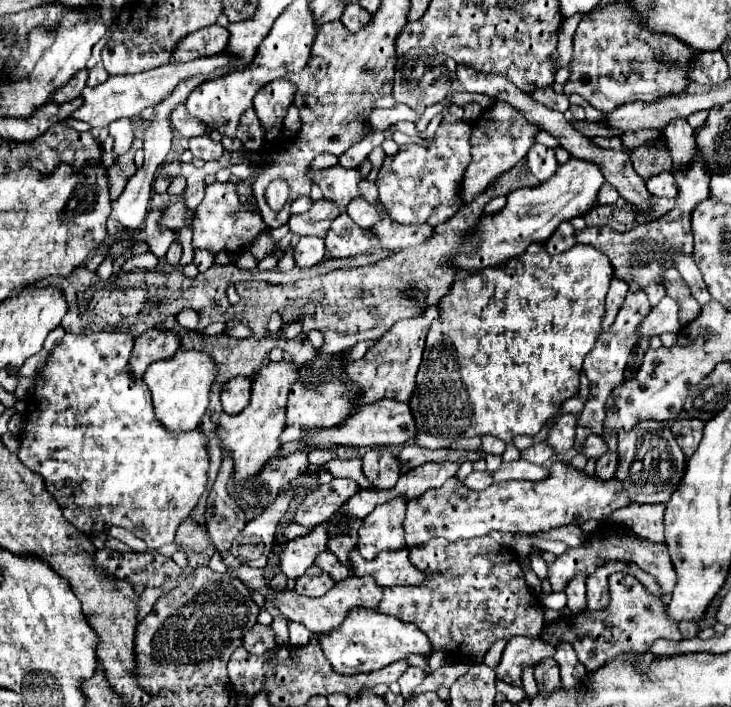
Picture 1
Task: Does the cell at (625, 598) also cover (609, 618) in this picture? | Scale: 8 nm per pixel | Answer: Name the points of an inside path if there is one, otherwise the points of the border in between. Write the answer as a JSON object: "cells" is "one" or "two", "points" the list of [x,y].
{"cells":"one","points":[[622,611]]}

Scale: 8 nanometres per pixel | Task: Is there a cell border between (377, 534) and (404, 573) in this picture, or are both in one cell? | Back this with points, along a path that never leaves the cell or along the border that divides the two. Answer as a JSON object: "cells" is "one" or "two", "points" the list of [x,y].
{"cells":"two","points":[[357,546],[359,554],[362,555],[364,559],[367,560],[377,558],[377,556],[384,551],[399,551],[407,548]]}

